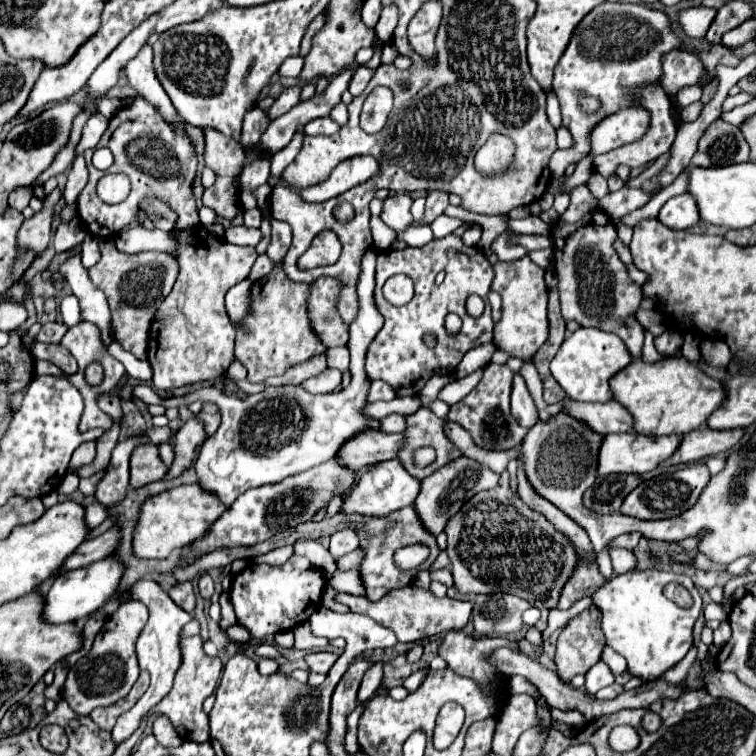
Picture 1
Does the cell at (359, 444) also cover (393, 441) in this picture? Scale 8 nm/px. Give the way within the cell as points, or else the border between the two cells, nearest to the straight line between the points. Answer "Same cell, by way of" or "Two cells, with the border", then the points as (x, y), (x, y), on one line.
Same cell, by way of (376, 447)

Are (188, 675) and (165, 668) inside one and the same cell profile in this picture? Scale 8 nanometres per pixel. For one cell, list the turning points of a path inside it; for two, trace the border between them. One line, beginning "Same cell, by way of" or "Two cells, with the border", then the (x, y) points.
Two cells, with the border (149, 714), (172, 690), (176, 673), (180, 670), (183, 663), (181, 640)

